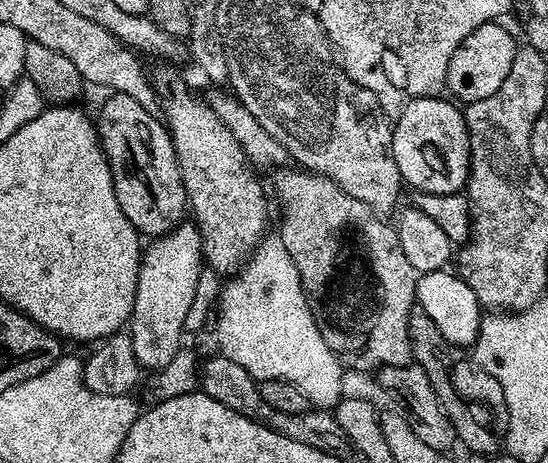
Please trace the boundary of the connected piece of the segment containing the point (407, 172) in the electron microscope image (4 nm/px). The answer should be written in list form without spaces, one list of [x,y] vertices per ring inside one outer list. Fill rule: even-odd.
[[[413,98],[404,105],[392,128],[394,164],[398,164],[401,179],[422,194],[458,194],[468,185],[470,140],[464,112],[455,101],[445,98]]]

